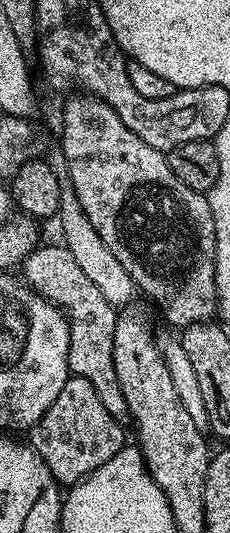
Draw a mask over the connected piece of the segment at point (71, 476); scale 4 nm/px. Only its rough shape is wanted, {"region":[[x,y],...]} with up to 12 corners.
{"region":[[72,375],[30,444],[71,487],[126,443],[98,391]]}

